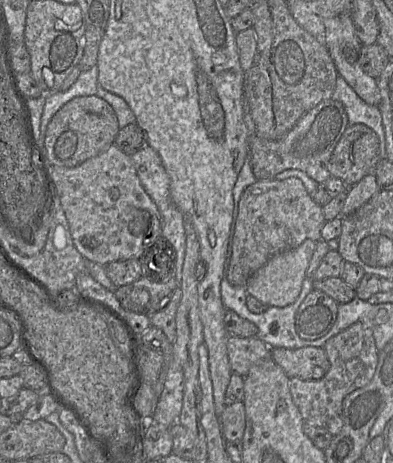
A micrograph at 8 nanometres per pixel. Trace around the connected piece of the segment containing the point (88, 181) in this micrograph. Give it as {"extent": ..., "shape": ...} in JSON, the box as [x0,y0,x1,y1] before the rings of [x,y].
{"extent":[49,144,162,266],"shape":[[[115,144],[76,167],[49,165],[49,172],[64,210],[73,243],[84,258],[103,266],[114,261],[139,259],[152,244],[162,238],[162,218],[159,210],[141,185],[131,157]]]}

